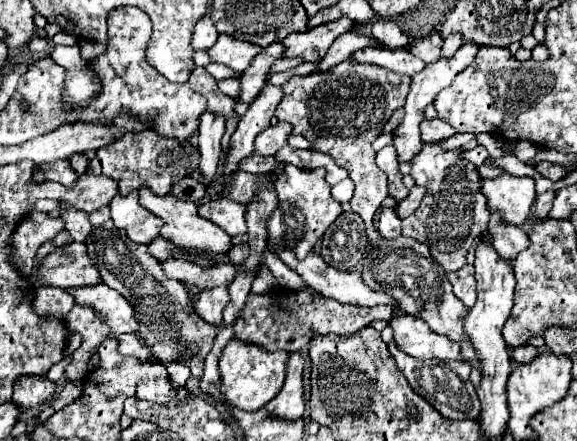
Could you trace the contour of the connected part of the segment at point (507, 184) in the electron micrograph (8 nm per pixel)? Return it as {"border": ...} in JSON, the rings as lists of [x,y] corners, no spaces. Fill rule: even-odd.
{"border":[[[511,174],[481,178],[481,194],[487,198],[487,208],[501,212],[501,220],[513,226],[525,224],[537,196],[533,178],[519,178]]]}

